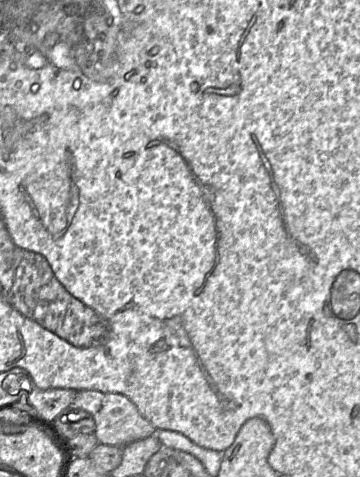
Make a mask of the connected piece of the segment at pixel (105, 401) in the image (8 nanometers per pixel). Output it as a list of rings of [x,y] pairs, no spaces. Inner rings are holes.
[[[98,390],[77,391],[71,408],[83,410],[94,418],[96,423],[94,434],[100,444],[124,447],[156,433],[156,428],[139,413],[136,405],[120,393],[104,393]]]

